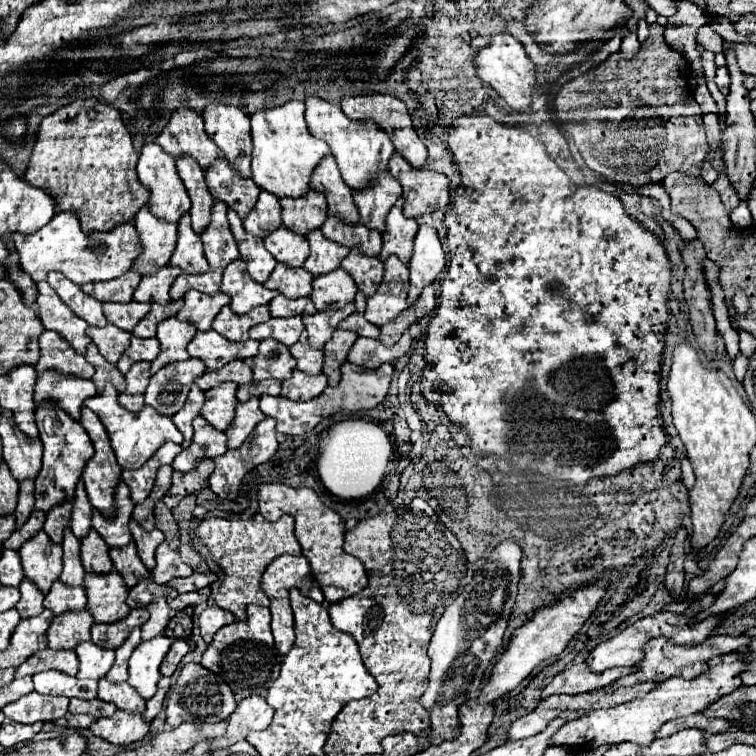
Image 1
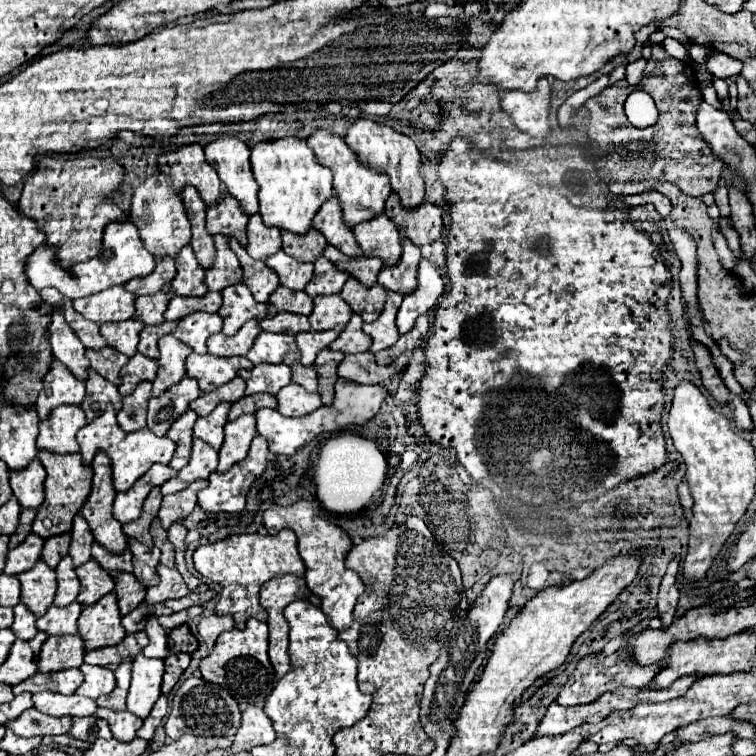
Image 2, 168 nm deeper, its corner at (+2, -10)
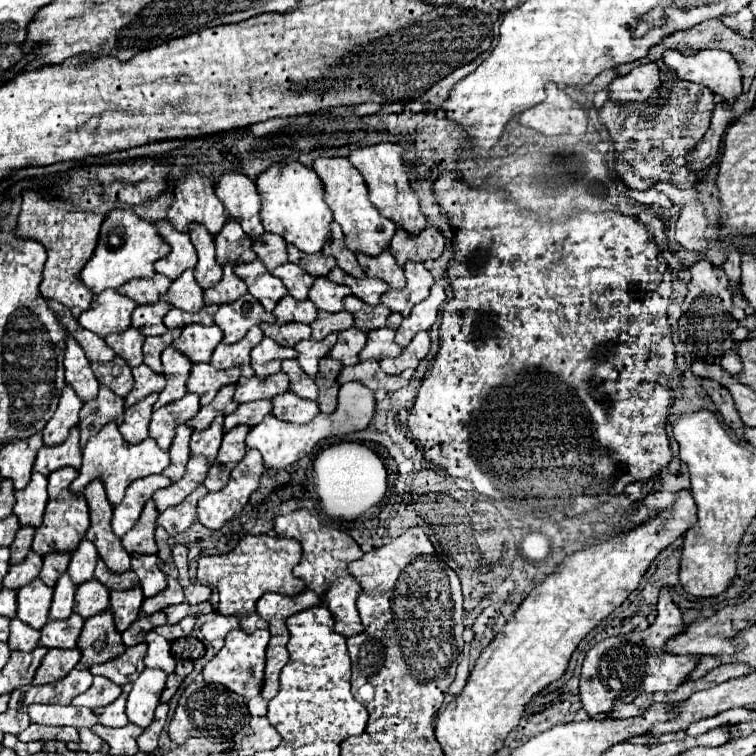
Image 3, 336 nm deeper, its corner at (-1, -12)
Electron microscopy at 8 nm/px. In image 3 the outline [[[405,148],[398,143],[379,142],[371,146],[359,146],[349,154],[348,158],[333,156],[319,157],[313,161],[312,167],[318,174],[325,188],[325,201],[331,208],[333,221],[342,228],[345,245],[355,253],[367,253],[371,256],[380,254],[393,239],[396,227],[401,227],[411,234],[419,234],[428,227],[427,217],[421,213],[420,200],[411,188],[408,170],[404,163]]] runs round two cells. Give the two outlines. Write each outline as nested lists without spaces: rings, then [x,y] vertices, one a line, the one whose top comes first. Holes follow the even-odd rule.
[[[379,142],[371,146],[359,146],[349,154],[349,161],[363,176],[369,190],[371,203],[383,217],[391,218],[396,227],[411,234],[419,234],[428,227],[427,217],[421,213],[420,200],[411,188],[408,170],[404,163],[405,148],[398,143]]]
[[[319,157],[312,164],[325,188],[325,201],[331,208],[333,221],[342,228],[345,245],[355,253],[367,253],[371,256],[380,254],[393,239],[396,225],[391,218],[383,217],[371,203],[369,190],[359,170],[354,168],[349,157]]]

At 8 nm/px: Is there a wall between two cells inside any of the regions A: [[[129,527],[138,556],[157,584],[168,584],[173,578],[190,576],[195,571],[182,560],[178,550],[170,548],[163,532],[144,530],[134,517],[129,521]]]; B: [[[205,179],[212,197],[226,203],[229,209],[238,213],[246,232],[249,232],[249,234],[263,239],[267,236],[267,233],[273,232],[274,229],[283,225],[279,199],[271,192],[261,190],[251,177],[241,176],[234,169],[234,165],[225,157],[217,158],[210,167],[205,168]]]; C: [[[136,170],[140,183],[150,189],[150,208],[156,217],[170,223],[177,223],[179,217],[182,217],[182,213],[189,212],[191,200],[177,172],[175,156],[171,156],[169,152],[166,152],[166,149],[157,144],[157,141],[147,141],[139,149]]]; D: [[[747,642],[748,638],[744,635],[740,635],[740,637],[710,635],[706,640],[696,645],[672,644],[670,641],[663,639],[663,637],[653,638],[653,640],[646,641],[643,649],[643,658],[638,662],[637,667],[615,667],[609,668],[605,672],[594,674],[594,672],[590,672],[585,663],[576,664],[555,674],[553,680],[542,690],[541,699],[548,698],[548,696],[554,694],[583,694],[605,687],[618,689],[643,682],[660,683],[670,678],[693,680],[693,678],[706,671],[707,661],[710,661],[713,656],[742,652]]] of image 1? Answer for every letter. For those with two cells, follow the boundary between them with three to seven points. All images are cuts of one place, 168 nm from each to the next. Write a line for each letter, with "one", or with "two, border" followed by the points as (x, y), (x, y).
A: two, border (164, 541), (154, 552), (155, 564), (151, 571)
B: two, border (261, 190), (255, 203), (243, 218), (243, 221)
C: one
D: two, border (637, 668), (630, 673), (618, 677), (607, 687)

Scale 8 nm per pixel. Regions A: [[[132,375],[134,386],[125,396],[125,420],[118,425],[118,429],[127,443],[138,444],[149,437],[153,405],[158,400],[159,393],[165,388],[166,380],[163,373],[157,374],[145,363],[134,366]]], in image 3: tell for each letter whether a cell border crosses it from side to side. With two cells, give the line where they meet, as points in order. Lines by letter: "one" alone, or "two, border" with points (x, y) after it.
A: two, border (158, 393), (153, 391), (125, 409)

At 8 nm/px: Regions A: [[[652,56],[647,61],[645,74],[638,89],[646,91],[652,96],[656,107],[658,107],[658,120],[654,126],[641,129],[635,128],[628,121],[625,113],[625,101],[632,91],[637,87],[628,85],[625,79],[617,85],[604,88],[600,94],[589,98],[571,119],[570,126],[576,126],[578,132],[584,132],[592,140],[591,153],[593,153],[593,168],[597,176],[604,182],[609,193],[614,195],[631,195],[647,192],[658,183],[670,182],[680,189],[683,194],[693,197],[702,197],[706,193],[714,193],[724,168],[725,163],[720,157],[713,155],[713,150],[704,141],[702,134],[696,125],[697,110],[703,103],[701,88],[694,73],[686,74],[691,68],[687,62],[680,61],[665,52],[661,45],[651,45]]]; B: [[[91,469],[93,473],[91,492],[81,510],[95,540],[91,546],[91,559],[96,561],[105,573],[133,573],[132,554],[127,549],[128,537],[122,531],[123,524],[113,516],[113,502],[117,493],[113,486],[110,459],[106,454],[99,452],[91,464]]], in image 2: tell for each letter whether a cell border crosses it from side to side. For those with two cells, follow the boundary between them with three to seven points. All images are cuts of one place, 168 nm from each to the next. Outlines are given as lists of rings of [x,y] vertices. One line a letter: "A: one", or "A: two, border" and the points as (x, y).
A: one
B: two, border (95, 542), (113, 553), (121, 553), (126, 549)

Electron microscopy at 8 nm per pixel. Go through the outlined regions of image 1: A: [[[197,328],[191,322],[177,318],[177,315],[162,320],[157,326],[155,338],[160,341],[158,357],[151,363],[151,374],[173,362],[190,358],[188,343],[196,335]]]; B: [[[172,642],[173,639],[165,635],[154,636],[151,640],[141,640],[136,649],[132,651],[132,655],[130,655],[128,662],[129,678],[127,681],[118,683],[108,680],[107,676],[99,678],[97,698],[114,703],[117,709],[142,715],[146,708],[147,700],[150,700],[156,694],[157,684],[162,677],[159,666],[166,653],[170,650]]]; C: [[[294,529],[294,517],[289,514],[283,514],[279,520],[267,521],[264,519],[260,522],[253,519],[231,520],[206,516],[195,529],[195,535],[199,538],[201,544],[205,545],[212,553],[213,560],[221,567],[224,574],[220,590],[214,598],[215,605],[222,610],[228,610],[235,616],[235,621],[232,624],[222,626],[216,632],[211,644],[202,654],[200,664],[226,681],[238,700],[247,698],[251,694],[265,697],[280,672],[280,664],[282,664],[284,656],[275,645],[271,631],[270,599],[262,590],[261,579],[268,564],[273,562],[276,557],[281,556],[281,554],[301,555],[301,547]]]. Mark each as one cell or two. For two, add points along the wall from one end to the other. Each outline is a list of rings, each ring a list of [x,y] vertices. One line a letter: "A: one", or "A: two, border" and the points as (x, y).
A: one
B: two, border (126, 681), (136, 690), (146, 700)
C: two, border (268, 607), (250, 603), (245, 608), (246, 617), (243, 620), (235, 620)

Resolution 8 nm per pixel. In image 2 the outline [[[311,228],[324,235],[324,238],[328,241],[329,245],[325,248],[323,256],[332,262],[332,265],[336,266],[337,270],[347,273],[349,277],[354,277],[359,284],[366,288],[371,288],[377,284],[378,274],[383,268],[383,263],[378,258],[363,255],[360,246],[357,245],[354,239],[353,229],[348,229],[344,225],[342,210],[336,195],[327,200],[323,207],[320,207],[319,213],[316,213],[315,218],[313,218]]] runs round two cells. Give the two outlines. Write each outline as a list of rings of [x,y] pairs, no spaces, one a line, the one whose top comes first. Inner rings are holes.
[[[333,195],[327,200],[319,213],[313,218],[312,227],[324,235],[330,246],[335,246],[349,258],[358,258],[363,255],[360,246],[354,239],[353,229],[348,229],[342,219],[342,210],[338,197]]]
[[[328,245],[323,252],[323,256],[336,266],[337,270],[345,272],[349,277],[354,277],[356,281],[366,288],[371,288],[377,284],[378,274],[383,268],[383,263],[375,257],[349,258],[340,252],[335,246]]]

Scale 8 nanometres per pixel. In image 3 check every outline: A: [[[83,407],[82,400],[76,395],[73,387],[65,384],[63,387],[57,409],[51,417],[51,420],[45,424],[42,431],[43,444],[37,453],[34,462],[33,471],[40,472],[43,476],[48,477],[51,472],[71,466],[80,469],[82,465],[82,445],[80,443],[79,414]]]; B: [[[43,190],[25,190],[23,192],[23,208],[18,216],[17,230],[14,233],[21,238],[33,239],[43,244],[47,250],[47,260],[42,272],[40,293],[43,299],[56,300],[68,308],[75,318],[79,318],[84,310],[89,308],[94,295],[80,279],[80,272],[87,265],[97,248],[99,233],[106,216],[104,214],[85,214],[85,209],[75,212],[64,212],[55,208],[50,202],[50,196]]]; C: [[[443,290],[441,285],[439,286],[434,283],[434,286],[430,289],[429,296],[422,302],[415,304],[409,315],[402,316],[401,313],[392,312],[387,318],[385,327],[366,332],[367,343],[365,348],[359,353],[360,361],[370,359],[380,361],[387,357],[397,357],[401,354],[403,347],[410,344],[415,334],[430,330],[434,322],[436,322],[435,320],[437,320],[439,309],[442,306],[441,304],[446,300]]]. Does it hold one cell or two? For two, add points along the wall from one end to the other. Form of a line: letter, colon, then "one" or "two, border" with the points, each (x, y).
A: two, border (77, 425), (68, 432), (65, 439), (60, 443), (44, 445)
B: one
C: two, border (404, 316), (396, 328), (393, 338), (402, 347)

